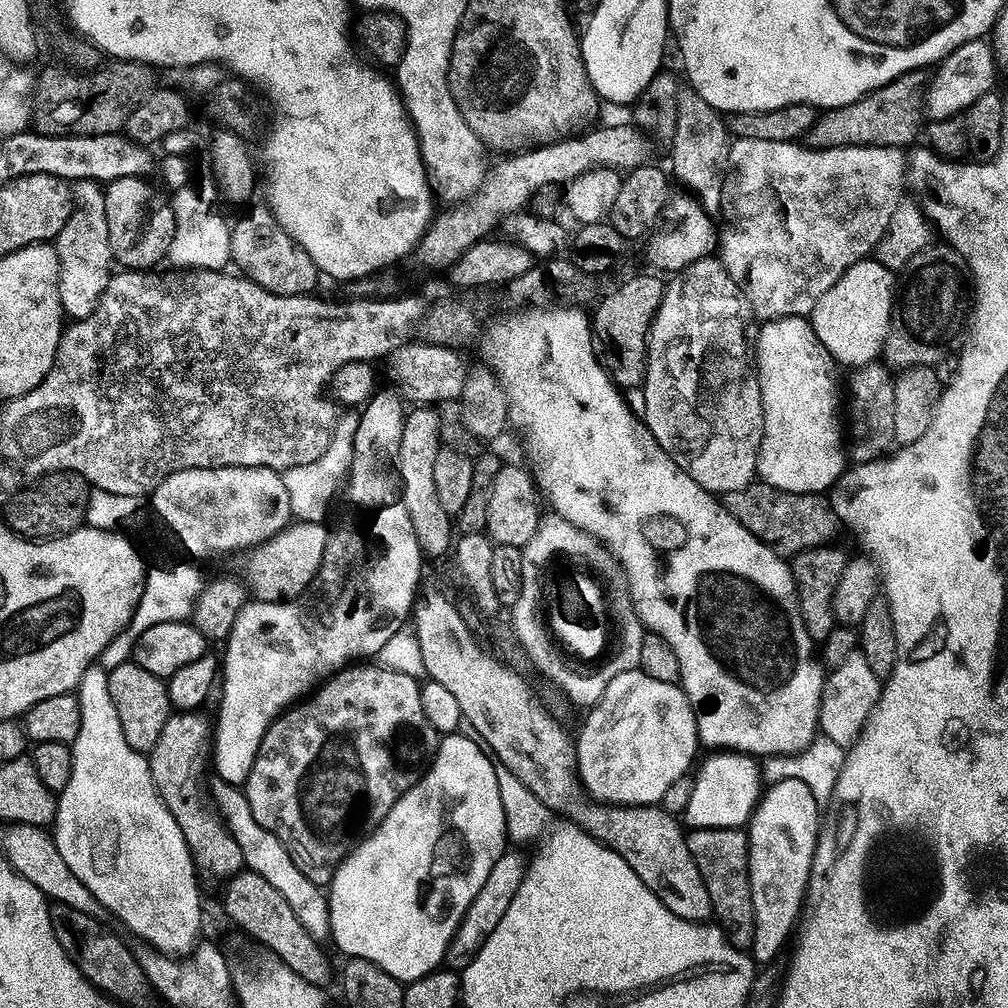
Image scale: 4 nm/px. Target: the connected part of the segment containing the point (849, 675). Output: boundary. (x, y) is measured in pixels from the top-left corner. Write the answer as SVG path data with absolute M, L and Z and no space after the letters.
M863 651L851 652L837 668L825 675L824 688L820 694L819 731L830 738L830 742L838 742L841 746L851 745L864 729L866 718L874 710L881 687L881 677L870 670L870 662L866 662Z

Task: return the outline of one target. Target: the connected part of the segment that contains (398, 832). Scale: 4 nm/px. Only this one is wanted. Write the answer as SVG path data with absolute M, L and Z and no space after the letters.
M457 730L439 737L438 743L431 753L430 763L421 771L419 780L415 784L411 784L400 795L398 802L394 802L394 806L390 806L390 814L386 814L386 818L382 818L382 822L377 828L367 833L344 857L343 862L338 865L336 873L332 876L332 883L326 888L331 942L336 943L345 952L345 957L357 956L369 959L370 962L376 963L382 970L401 982L422 978L428 972L437 971L445 963L450 942L454 938L470 902L474 902L478 890L482 890L482 882L486 882L486 878L490 878L490 870L494 870L494 862L498 862L498 858L506 850L504 840L509 839L506 814L498 790L497 765L494 763L493 757L471 735L463 736L462 733L463 731Z

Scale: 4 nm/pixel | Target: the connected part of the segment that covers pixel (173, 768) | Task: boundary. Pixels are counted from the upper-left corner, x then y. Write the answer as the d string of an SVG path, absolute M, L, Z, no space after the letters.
M197 710L194 712L173 711L168 717L166 726L162 726L162 734L158 734L158 742L154 742L151 752L147 753L150 774L154 778L156 788L160 792L160 797L166 802L170 814L178 822L182 834L186 838L188 848L192 852L192 860L196 863L196 870L201 881L220 880L227 881L245 867L242 850L238 842L232 836L232 832L221 819L220 813L210 803L206 795L206 780L204 784L204 763L207 765L210 760L210 745L212 742L213 725L203 716L204 712Z

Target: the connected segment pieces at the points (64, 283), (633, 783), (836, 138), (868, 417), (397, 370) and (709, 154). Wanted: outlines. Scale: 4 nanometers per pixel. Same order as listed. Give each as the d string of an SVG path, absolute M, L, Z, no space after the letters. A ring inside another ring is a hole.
M78 180L71 187L75 208L56 236L54 247L60 263L60 306L63 315L72 320L81 320L95 310L98 298L108 285L114 261L108 241L105 189L101 181Z
M639 667L631 668L610 678L608 685L599 689L596 703L587 712L588 717L580 733L575 733L574 743L578 779L593 801L602 804L659 805L666 790L678 778L685 776L689 771L687 768L691 769L697 759L696 714L680 684L657 682Z
M916 68L913 72L907 72L886 82L886 86L874 90L861 100L855 100L841 108L823 111L814 126L804 135L803 143L810 148L886 146L907 149L915 145L916 135L919 132L921 135L926 124L924 107L929 79L929 73L925 69Z
M873 362L863 364L851 373L852 381L848 392L852 401L846 412L846 432L852 435L850 440L850 460L853 465L869 464L871 460L887 457L896 444L894 434L894 372L887 363ZM892 371L892 372L891 372ZM892 448L892 449L891 449Z
M423 342L403 344L386 357L388 376L393 380L395 391L412 406L436 406L445 400L459 400L464 382L470 372L464 369L464 360L455 348L443 348Z
M695 92L681 95L678 126L675 127L675 134L670 141L670 147L672 147L670 170L676 180L678 178L700 198L703 211L709 214L716 214L722 204L724 188L722 176L730 168L731 141L732 135L723 113L710 106L704 97Z

